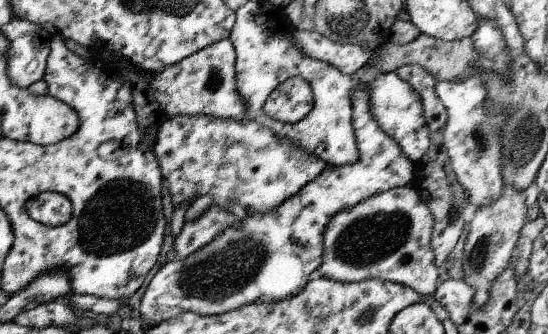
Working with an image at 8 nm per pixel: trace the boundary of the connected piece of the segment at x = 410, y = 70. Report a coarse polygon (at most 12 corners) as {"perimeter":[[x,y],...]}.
{"perimeter":[[421,66],[394,71],[418,94],[430,134],[414,189],[433,218],[442,263],[462,234],[467,198],[443,145],[444,105]]}

